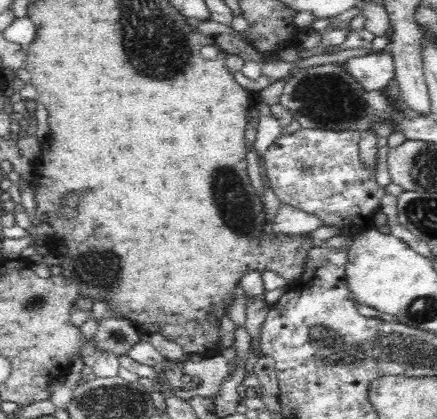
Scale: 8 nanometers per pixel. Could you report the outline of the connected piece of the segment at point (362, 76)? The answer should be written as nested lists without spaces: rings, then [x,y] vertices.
[[[387,52],[355,56],[342,64],[367,91],[383,91],[395,79],[392,55]]]

